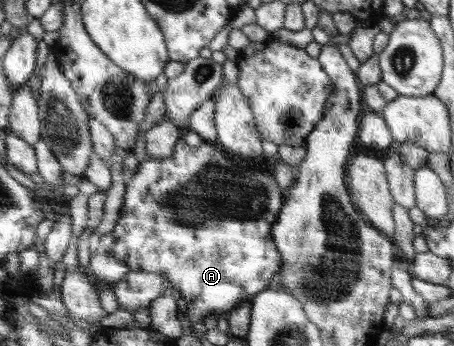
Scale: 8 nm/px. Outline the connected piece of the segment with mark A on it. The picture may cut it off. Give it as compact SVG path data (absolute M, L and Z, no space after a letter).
M183 137L177 140L175 152L171 156L161 159L147 157L138 166L139 170L128 176L126 185L127 194L119 210L119 219L112 231L115 236L115 244L112 249L106 250L106 252L119 259L119 261L123 261L129 267L129 271L167 277L169 289L176 287L182 295L180 303L185 323L189 325L201 323L209 314L219 316L224 312L235 309L237 306L242 305L242 303L251 302L255 295L275 282L279 268L281 267L282 257L273 243L271 227L275 225L275 221L281 211L285 193L277 186L277 182L275 182L275 179L271 175L265 175L265 173L251 171L251 169L235 165L221 151L217 151L213 145L201 144L200 147L191 149Z

